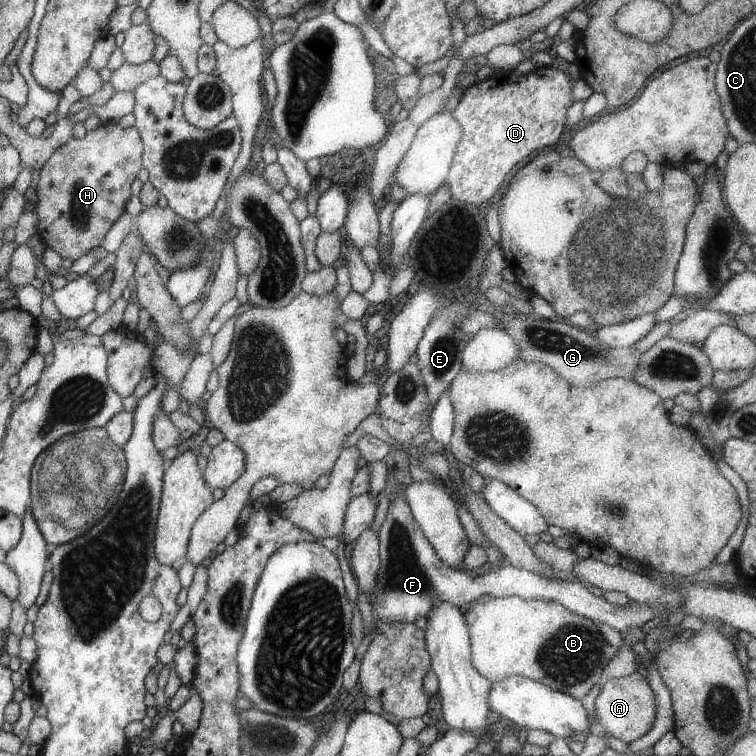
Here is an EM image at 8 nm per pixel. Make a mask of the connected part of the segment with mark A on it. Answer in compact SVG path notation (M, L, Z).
M633 672L629 676L610 679L601 684L600 692L595 698L595 715L608 735L626 744L643 736L655 720L653 692L647 680L639 672Z

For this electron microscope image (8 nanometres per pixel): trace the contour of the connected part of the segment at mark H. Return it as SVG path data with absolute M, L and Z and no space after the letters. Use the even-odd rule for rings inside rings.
M100 123L94 130L86 131L81 139L67 138L40 169L34 212L37 216L36 235L41 244L51 248L61 259L70 258L72 261L87 254L91 248L99 247L111 224L124 213L130 198L129 186L142 167L142 147L135 128L120 128L116 123Z

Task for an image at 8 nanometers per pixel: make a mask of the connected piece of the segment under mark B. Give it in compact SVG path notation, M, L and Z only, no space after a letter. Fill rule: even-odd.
M491 597L483 604L470 606L463 614L463 620L469 634L471 666L491 682L503 680L505 676L518 675L580 700L593 685L599 683L601 670L617 652L601 638L597 624L569 612L553 600Z

